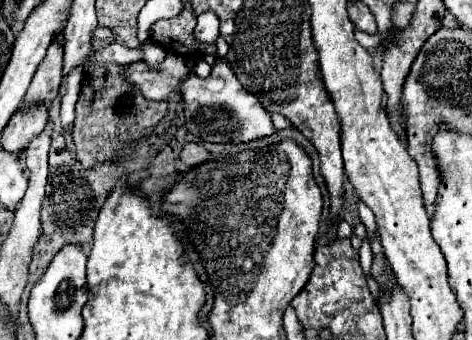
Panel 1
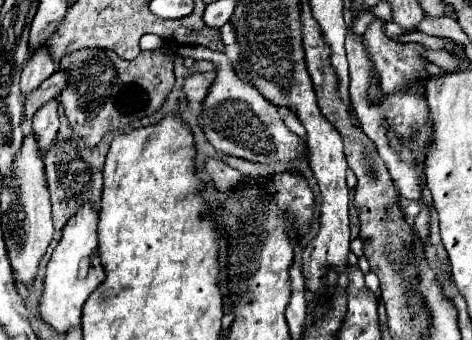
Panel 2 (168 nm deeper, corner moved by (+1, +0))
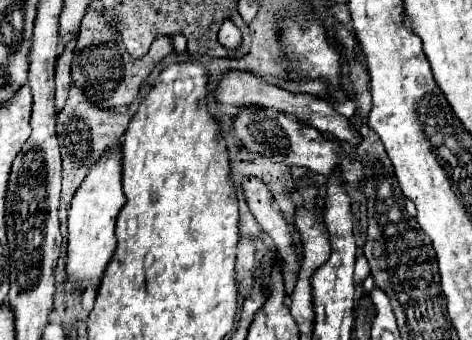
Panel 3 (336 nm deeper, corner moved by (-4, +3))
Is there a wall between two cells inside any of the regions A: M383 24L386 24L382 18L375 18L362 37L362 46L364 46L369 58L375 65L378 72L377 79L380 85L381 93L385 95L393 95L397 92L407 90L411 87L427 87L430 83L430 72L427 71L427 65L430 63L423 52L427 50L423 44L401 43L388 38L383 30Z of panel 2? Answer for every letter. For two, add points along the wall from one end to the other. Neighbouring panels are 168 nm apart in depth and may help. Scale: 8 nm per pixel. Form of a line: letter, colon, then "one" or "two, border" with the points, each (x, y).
A: one

